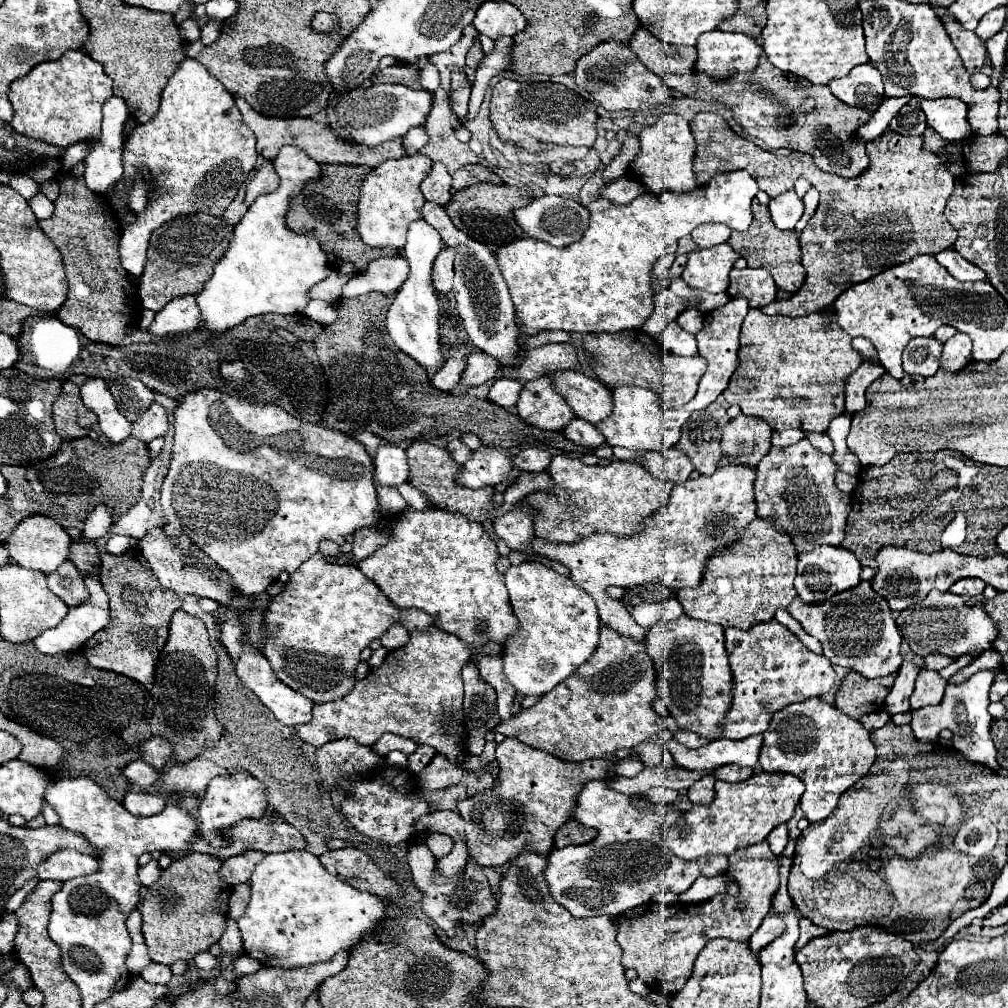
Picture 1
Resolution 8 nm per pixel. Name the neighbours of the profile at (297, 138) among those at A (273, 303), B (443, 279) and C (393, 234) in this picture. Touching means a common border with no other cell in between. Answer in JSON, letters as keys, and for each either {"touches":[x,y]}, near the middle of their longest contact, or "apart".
{"A":{"touches":[300,149]},"B":"apart","C":{"touches":[390,159]}}

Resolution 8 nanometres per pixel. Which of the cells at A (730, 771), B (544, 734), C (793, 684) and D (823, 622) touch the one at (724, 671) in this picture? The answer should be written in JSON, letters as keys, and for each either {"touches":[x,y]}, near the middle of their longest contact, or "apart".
{"A":"apart","B":{"touches":[648,656]},"C":{"touches":[732,679]},"D":"apart"}

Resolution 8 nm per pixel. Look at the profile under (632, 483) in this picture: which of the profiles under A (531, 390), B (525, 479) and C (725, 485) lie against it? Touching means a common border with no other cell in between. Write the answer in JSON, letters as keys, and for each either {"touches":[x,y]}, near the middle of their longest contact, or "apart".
{"A":"apart","B":{"touches":[543,491]},"C":{"touches":[604,531]}}

